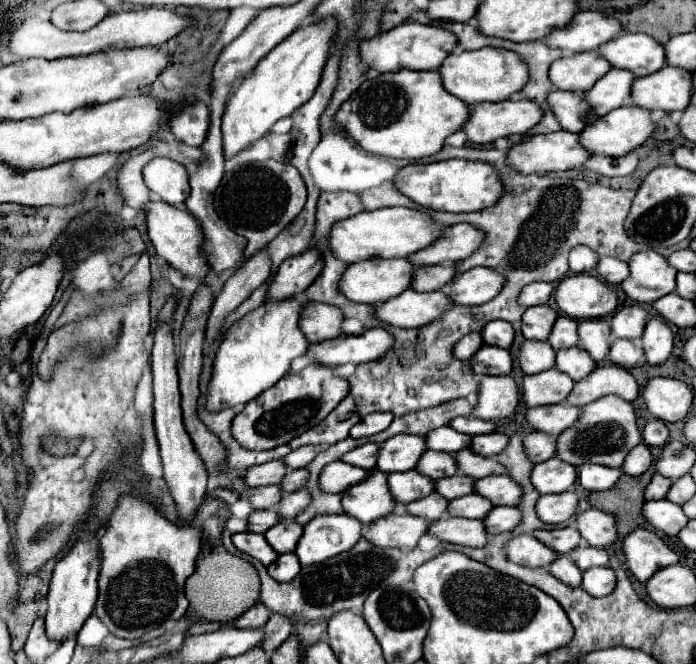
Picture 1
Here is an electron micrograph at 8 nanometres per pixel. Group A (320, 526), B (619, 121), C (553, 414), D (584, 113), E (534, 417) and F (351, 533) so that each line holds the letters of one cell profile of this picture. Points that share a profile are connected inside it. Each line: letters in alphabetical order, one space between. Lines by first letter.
A F
B
C E
D

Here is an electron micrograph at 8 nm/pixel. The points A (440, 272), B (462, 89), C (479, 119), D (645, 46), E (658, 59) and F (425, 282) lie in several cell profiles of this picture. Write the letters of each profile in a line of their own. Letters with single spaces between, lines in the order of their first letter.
A F
B
C
D E

